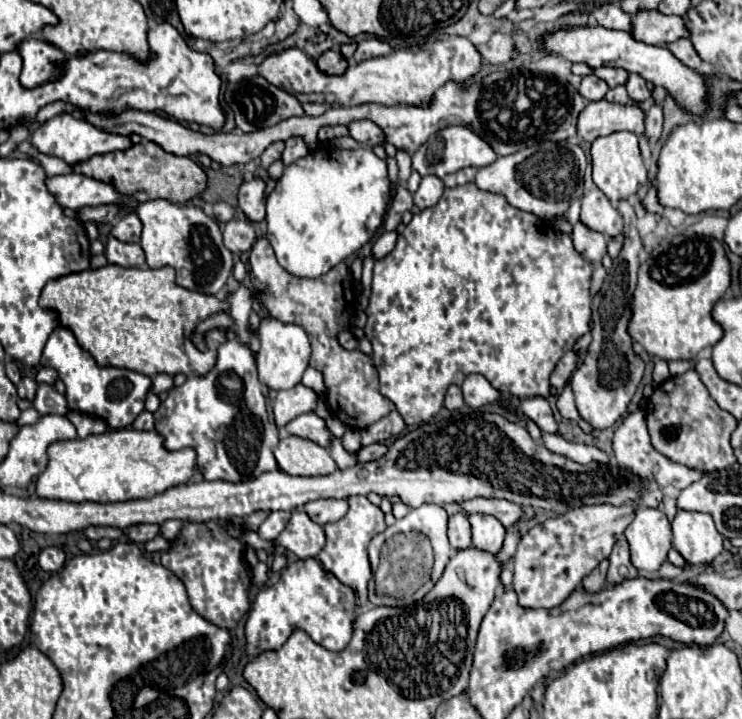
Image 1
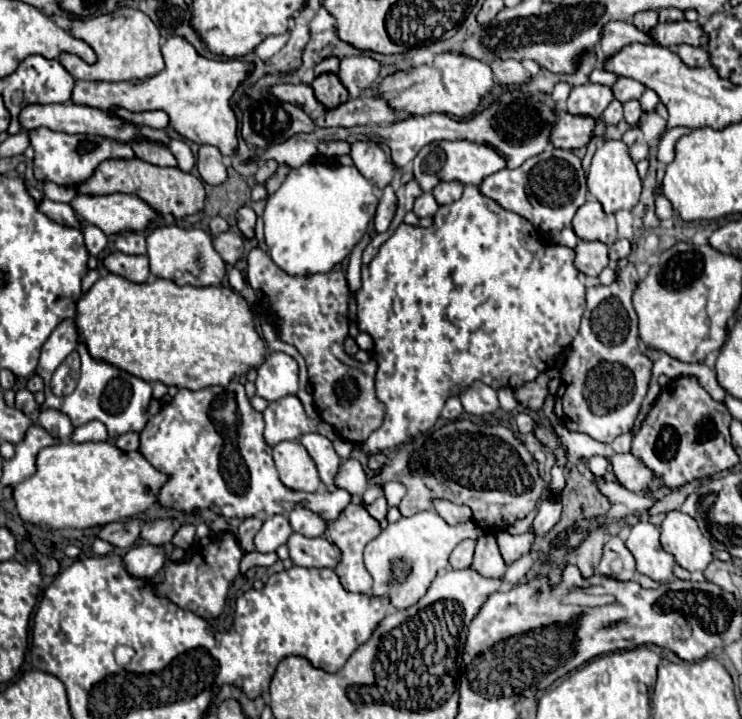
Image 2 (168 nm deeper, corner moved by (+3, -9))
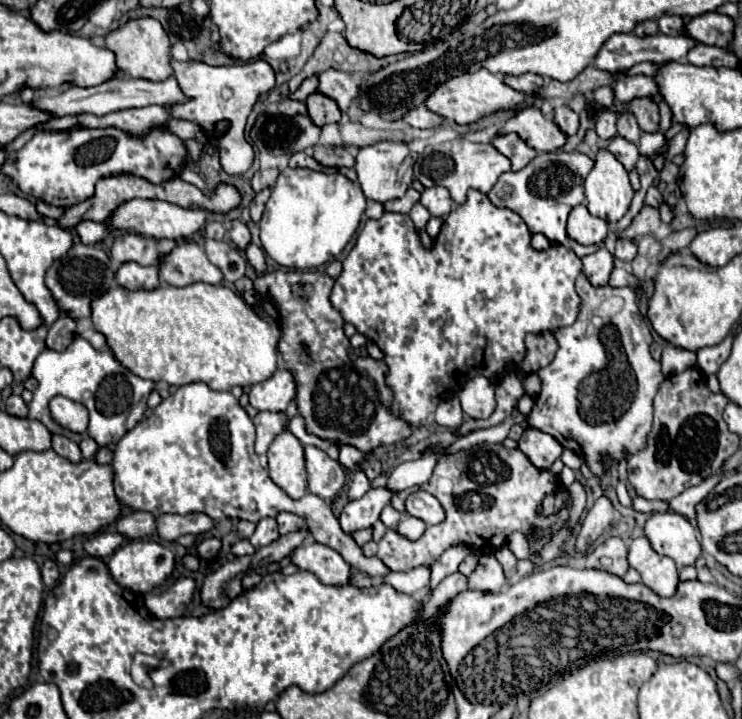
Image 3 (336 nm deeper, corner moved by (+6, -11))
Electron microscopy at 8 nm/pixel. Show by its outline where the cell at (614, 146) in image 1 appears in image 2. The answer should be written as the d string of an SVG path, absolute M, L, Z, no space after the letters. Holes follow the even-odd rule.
M606 140L596 150L590 172L588 172L588 190L600 200L600 204L606 212L632 210L638 204L642 180L638 176L636 164L632 162L632 156L628 154L628 146L624 146L622 140Z

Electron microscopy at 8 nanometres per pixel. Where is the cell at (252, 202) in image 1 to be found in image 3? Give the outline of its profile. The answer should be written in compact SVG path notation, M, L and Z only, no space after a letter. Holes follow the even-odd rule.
M233 220L229 236L231 236L231 242L233 242L239 250L245 250L245 248L249 246L249 242L251 242L251 234L249 234L247 226L245 226L241 220Z

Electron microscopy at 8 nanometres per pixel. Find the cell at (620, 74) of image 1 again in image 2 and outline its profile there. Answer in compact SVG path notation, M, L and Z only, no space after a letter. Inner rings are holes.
M620 76L610 88L612 88L612 92L614 92L614 98L620 100L620 102L628 102L628 100L632 100L632 98L640 98L642 92L646 90L644 84L636 82L636 80L632 80L632 78L622 78L622 76Z

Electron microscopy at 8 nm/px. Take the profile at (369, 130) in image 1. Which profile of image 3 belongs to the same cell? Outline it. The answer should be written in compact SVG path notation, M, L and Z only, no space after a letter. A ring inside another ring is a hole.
M377 142L361 148L355 158L355 170L365 198L381 204L393 198L401 198L413 182L415 160L417 160L417 154L411 152L405 142Z

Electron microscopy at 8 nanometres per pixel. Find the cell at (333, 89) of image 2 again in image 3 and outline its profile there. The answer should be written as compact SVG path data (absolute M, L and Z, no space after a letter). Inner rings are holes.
M315 92L307 98L307 110L309 110L309 118L319 128L323 128L329 122L339 122L341 120L341 112L339 112L337 104L331 98L327 98L319 92Z

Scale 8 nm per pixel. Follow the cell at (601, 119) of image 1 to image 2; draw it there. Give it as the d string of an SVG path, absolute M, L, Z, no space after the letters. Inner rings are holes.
M556 110L556 116L558 116L558 120L556 120L552 136L550 136L550 140L556 148L576 150L576 148L590 144L590 140L594 138L596 118L574 116L574 114L568 114L566 110Z

